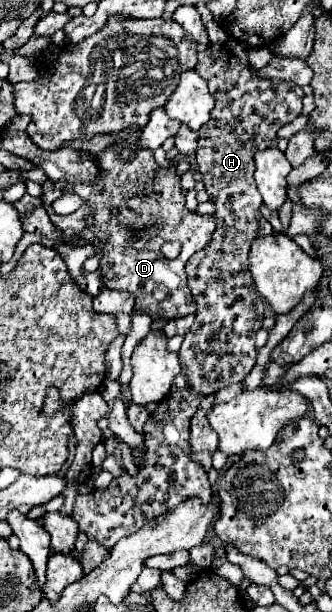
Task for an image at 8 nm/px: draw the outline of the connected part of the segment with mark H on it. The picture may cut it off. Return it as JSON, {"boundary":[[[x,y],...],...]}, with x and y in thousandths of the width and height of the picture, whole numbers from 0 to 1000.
{"boundary":[[[630,74],[599,87],[587,116],[630,132],[630,149],[648,162],[636,194],[599,211],[587,273],[648,332],[654,381],[642,381],[642,400],[587,413],[557,433],[563,462],[593,492],[593,515],[539,574],[545,609],[521,623],[509,649],[479,658],[473,672],[455,675],[431,694],[443,714],[437,760],[419,763],[413,779],[370,770],[322,799],[286,799],[262,812],[226,815],[214,845],[262,877],[292,877],[322,897],[364,877],[425,864],[437,851],[503,838],[581,809],[611,819],[642,815],[617,766],[569,753],[569,681],[581,681],[611,649],[732,623],[774,583],[768,544],[792,525],[798,489],[774,479],[756,446],[744,443],[744,413],[768,387],[792,387],[822,374],[780,345],[792,328],[762,296],[762,253],[816,240],[834,214],[901,191],[913,145],[901,139],[762,126],[762,119],[690,87],[684,74]]]}

